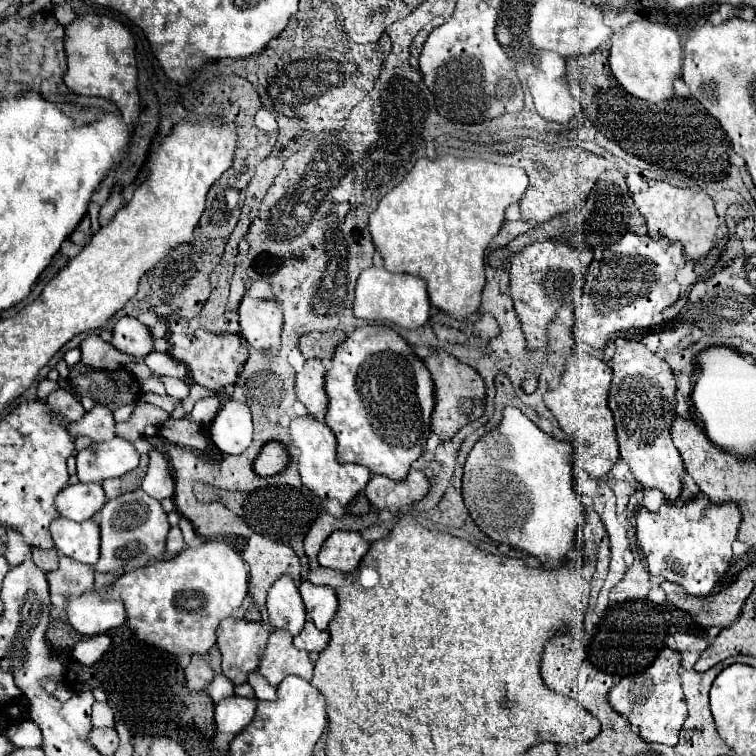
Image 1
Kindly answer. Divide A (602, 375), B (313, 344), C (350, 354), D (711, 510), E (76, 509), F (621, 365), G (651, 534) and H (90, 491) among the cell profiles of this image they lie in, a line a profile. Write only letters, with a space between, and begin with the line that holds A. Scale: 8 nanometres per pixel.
A
B
C
D G
E H
F

